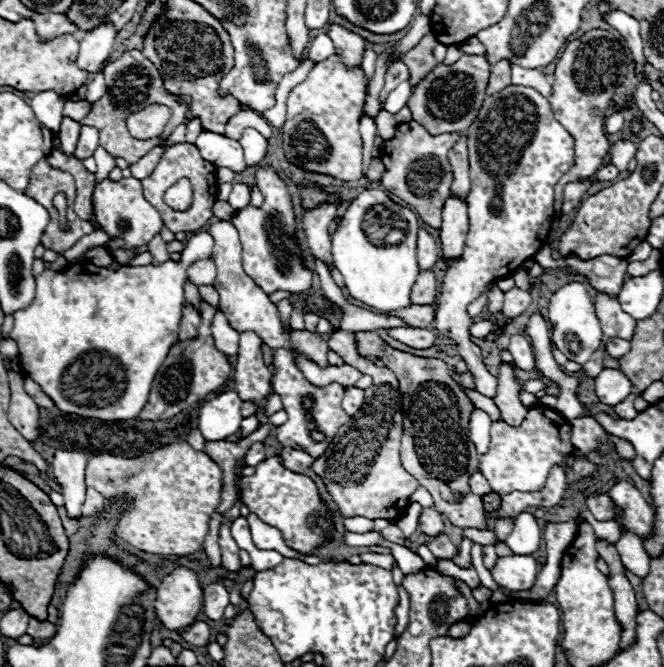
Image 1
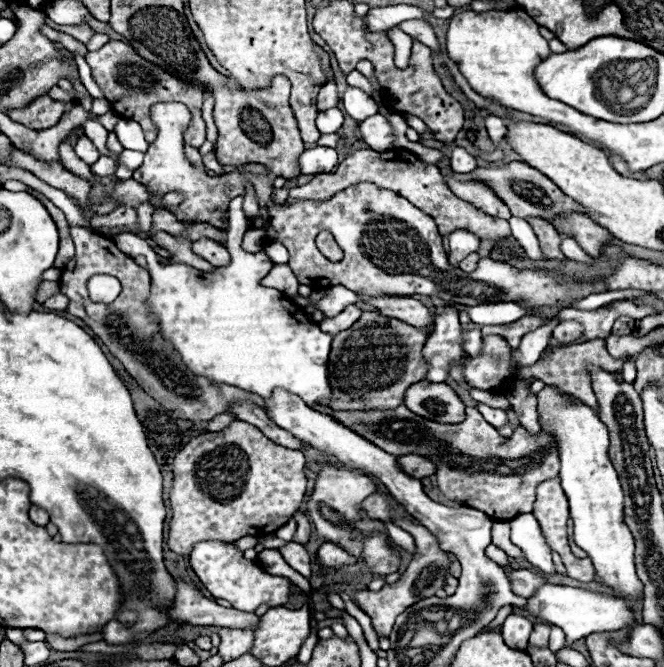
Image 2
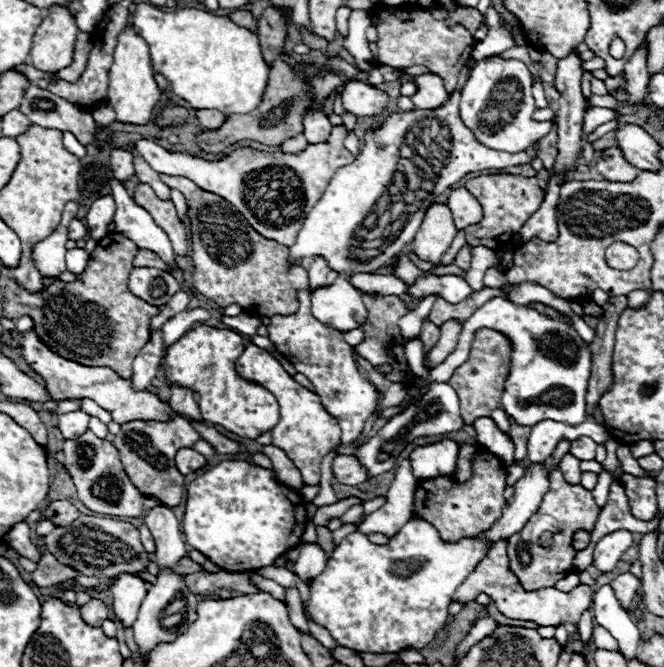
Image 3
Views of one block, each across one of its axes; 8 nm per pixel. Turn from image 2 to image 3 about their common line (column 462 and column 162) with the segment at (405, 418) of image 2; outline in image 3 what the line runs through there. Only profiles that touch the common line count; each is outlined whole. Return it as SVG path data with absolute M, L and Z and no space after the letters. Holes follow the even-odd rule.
M174 416L168 422L156 422L156 420L132 420L122 424L122 430L114 436L114 446L120 452L120 462L124 466L124 472L128 474L130 482L144 494L144 496L156 496L164 506L178 506L184 498L184 476L174 468L176 452L180 448L192 448L202 436L192 428L188 420L182 416Z

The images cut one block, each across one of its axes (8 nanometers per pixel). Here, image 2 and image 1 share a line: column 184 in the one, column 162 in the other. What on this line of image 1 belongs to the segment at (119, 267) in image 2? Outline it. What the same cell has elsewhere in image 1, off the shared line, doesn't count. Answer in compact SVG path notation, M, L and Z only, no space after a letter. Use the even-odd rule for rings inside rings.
M200 302L200 328L198 328L198 338L196 340L188 340L188 342L176 342L170 348L168 358L164 360L164 364L160 366L154 382L152 382L152 390L150 390L150 398L146 402L146 408L142 408L140 418L142 420L164 420L164 418L172 418L178 412L186 410L190 404L202 400L206 394L210 394L212 390L216 390L218 386L222 386L228 376L230 376L230 362L228 356L222 354L216 346L214 346L214 338L212 338L212 318L218 310L206 302Z

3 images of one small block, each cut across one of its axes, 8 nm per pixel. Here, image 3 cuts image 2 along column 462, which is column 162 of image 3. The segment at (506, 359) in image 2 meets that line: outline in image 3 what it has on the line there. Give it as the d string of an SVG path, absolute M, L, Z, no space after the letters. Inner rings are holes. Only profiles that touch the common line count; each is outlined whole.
M194 326L178 342L174 342L164 354L164 376L168 384L178 384L192 388L200 394L198 406L202 418L212 424L224 426L228 432L234 432L242 438L258 438L264 432L270 432L278 420L278 402L262 386L250 384L236 376L236 360L244 352L244 338L232 330L218 330L212 326Z

